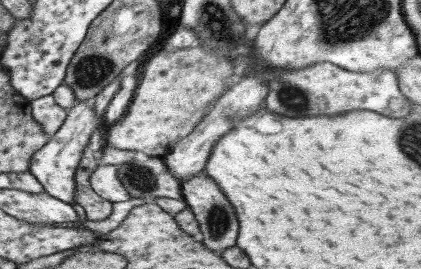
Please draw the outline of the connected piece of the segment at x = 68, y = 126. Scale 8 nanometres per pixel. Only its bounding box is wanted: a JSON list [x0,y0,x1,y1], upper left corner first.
[28,98,105,204]

